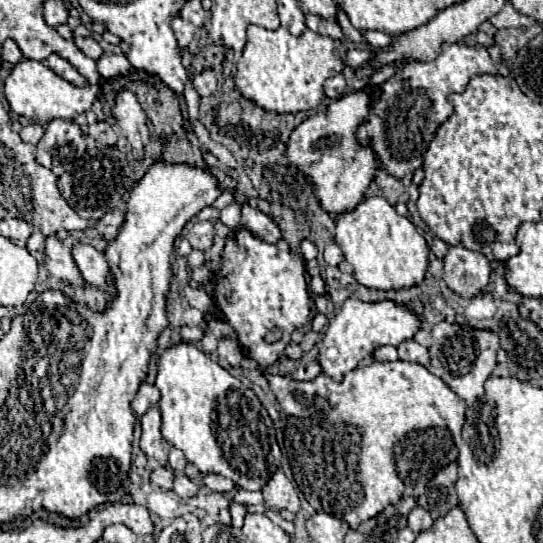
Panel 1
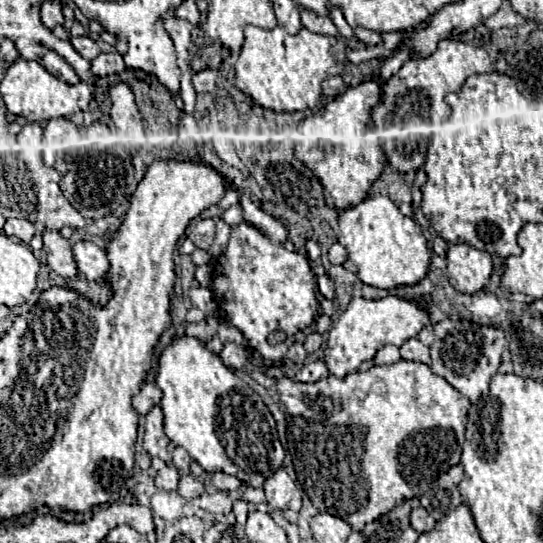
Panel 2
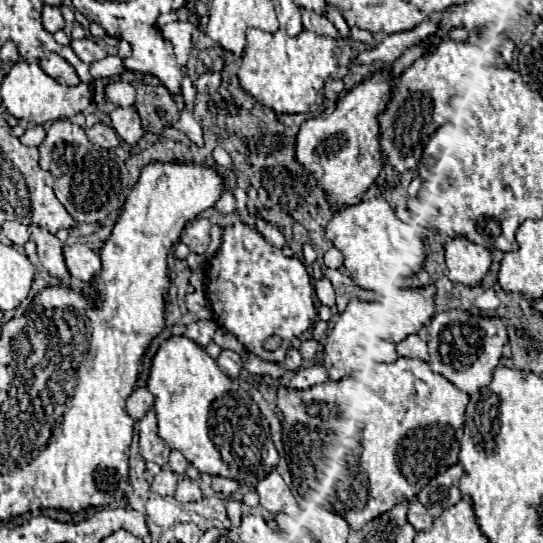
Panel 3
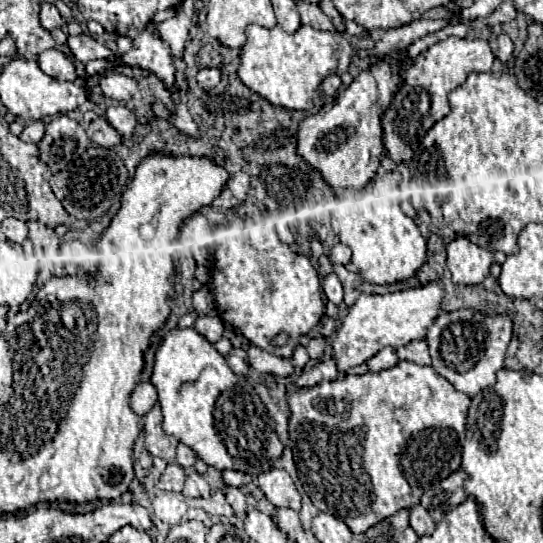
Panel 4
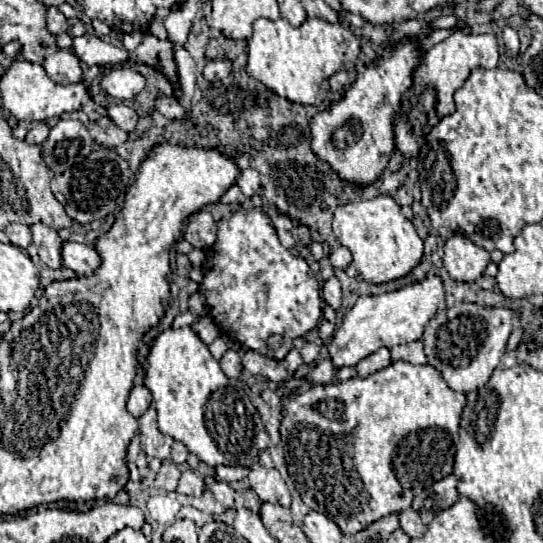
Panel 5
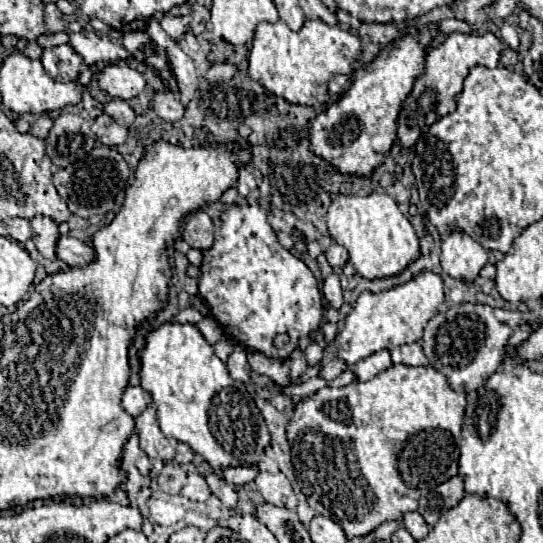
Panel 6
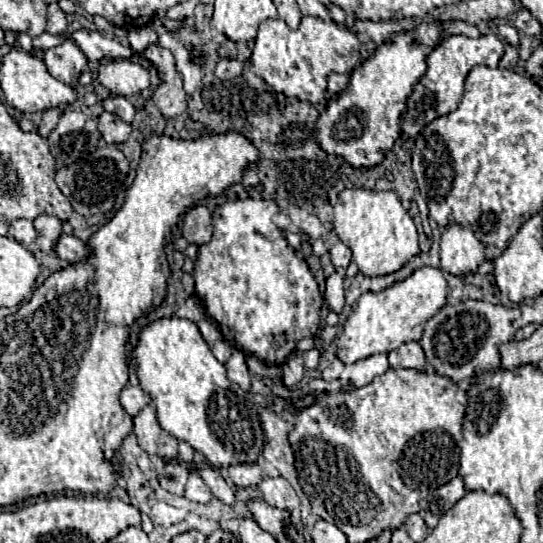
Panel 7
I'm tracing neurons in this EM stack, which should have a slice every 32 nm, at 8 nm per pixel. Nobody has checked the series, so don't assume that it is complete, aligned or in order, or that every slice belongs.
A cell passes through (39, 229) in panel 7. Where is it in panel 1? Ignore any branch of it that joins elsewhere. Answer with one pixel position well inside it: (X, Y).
(59, 262)

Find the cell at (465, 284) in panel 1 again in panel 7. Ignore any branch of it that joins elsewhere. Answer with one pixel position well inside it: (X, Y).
(461, 252)

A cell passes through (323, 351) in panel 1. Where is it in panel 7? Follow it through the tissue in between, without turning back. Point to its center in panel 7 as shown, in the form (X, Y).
(381, 322)

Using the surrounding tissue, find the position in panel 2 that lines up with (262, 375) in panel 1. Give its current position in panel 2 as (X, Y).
(265, 375)

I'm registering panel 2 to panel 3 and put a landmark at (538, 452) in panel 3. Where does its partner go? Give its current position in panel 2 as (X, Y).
(539, 456)

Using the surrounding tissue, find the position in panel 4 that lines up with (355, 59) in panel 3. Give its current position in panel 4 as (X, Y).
(353, 56)

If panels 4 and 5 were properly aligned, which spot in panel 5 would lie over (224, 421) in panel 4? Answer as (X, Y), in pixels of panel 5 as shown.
(215, 420)

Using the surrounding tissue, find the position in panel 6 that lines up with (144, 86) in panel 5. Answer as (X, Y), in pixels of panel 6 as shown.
(143, 87)

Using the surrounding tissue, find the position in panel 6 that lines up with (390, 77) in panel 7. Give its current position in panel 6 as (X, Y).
(392, 77)

